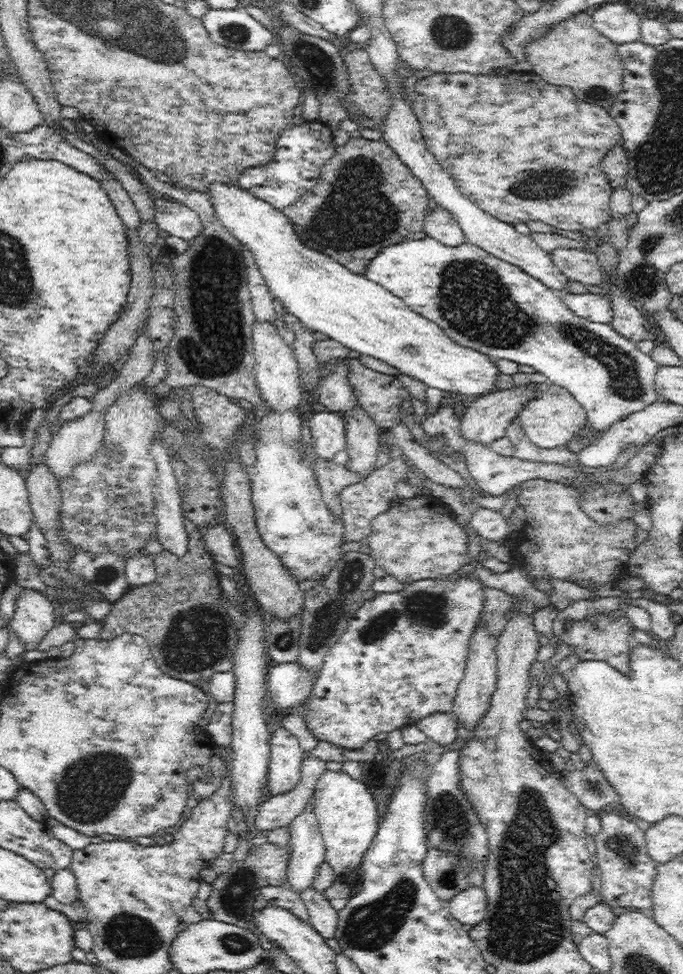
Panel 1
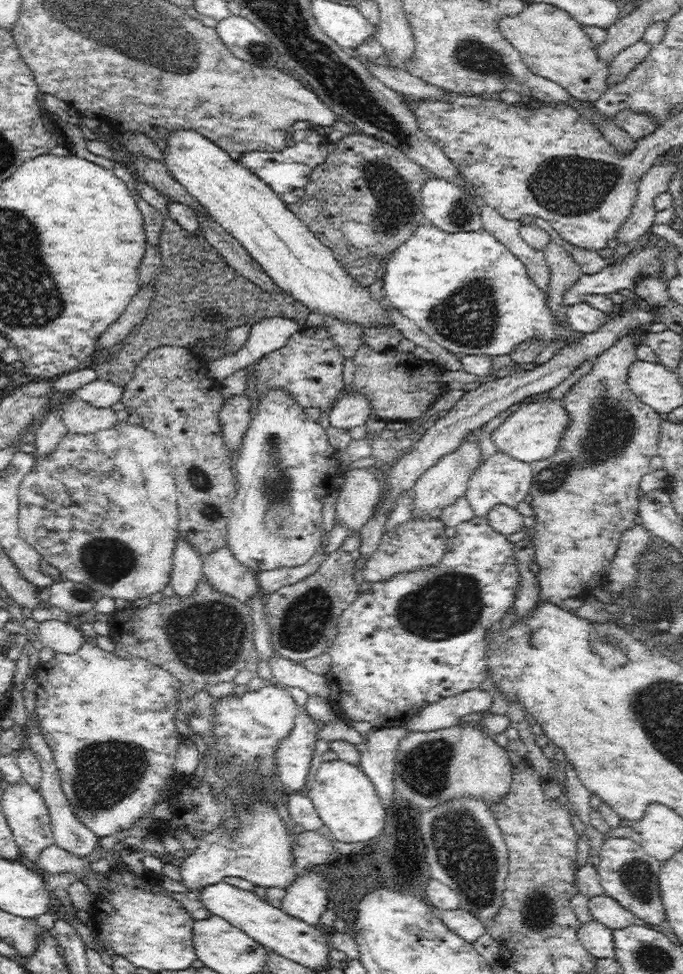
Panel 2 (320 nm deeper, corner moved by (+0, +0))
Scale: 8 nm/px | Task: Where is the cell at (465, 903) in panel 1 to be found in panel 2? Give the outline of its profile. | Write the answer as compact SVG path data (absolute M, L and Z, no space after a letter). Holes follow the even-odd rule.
M462 908L439 911L439 917L450 930L468 942L476 942L486 932L484 920Z

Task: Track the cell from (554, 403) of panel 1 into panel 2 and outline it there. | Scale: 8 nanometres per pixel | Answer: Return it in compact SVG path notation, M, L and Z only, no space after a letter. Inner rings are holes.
M548 398L545 401L537 400L520 407L508 416L504 423L491 433L491 440L498 451L509 454L516 460L533 463L550 458L556 452L569 423L570 418L562 401Z

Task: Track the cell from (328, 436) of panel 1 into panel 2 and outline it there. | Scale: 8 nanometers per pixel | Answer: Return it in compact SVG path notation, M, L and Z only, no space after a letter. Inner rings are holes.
M360 392L343 395L329 411L331 427L348 430L364 425L372 416L370 399Z

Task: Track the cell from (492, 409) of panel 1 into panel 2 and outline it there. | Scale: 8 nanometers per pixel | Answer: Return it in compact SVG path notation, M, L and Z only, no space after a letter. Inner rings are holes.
M464 440L452 454L444 454L434 466L430 466L424 474L420 475L412 490L412 511L413 518L440 518L446 506L454 504L458 498L465 497L468 482L475 470L480 466L480 443Z

